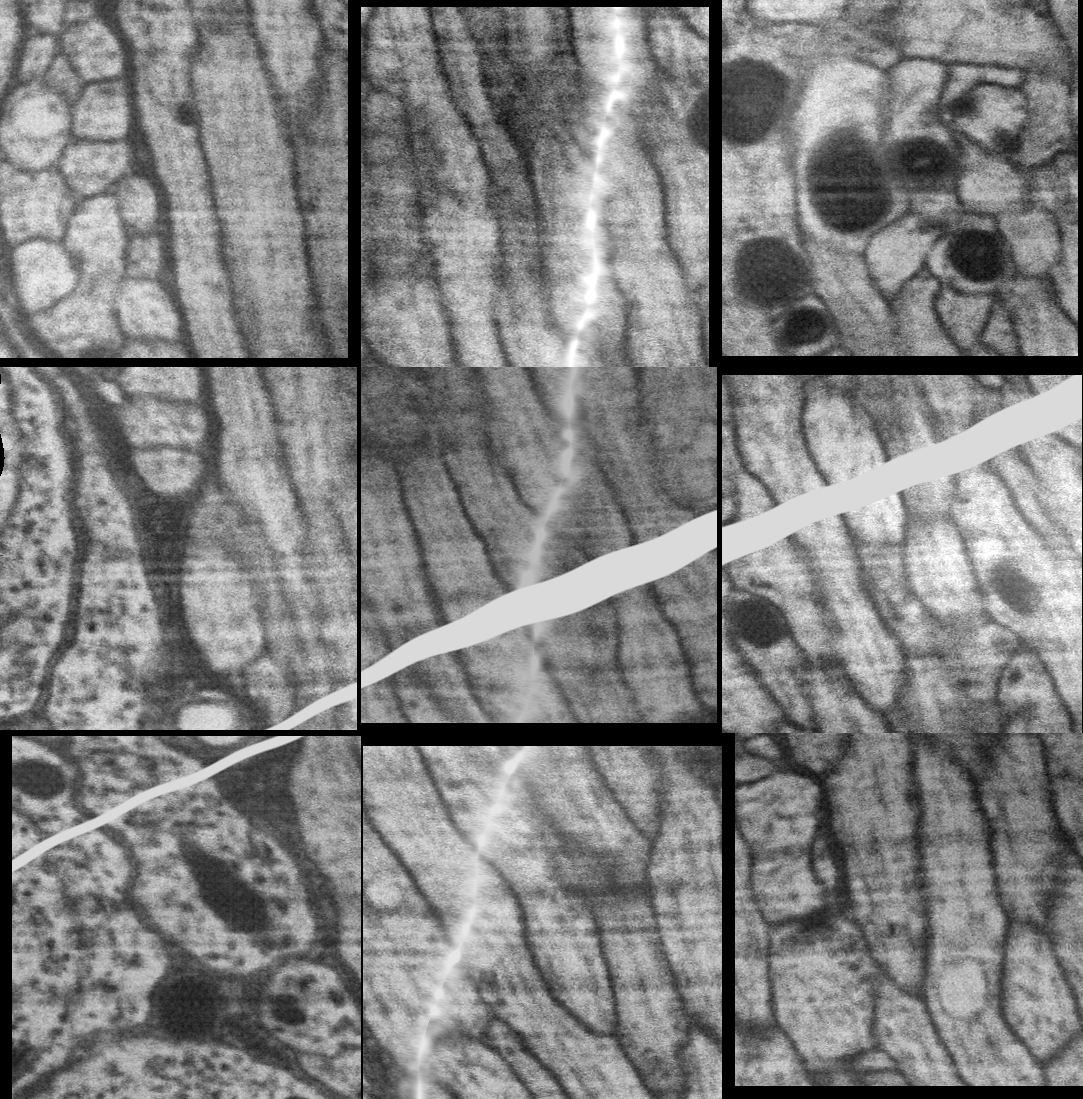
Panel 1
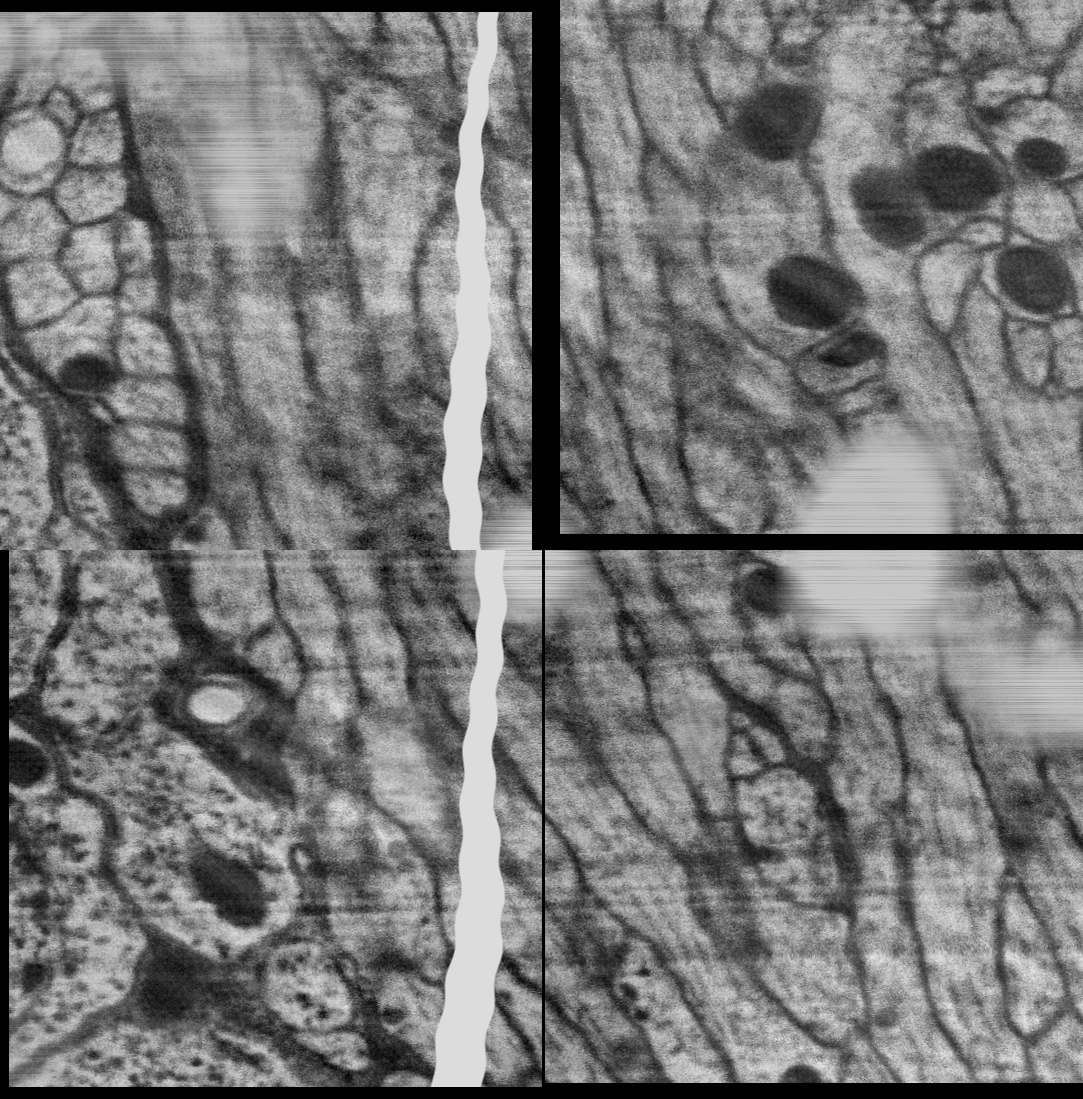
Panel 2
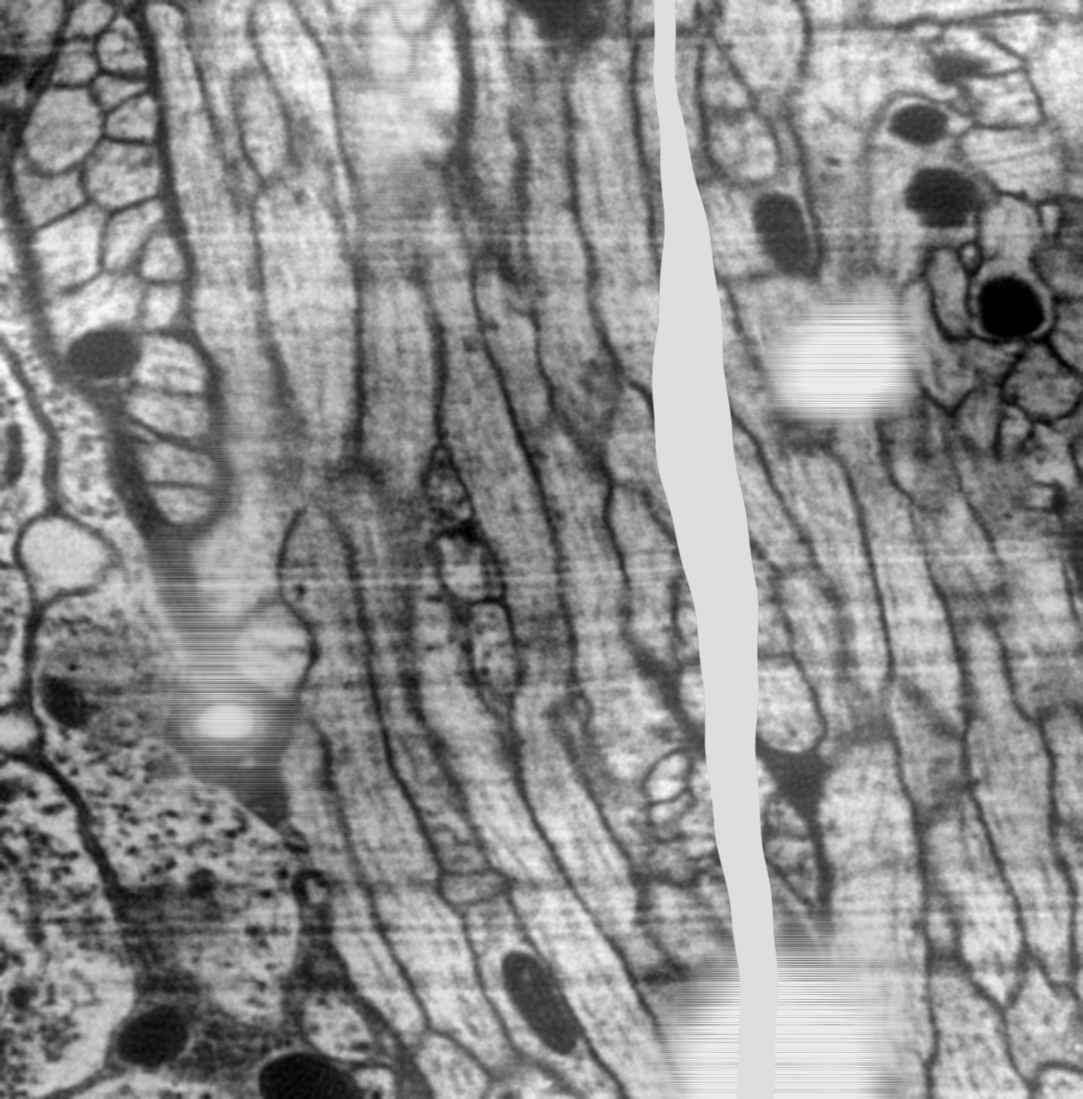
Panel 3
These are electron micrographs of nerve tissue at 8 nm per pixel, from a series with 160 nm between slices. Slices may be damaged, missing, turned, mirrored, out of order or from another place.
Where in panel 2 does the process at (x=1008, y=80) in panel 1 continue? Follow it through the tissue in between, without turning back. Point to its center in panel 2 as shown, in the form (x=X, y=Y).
(x=992, y=89)

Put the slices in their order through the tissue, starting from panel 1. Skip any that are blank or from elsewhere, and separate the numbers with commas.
1, 2, 3

